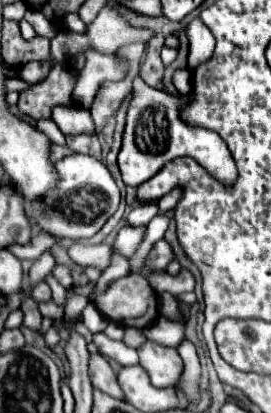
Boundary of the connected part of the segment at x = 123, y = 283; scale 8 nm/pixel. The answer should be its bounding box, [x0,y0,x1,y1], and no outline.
[95,274,157,326]

